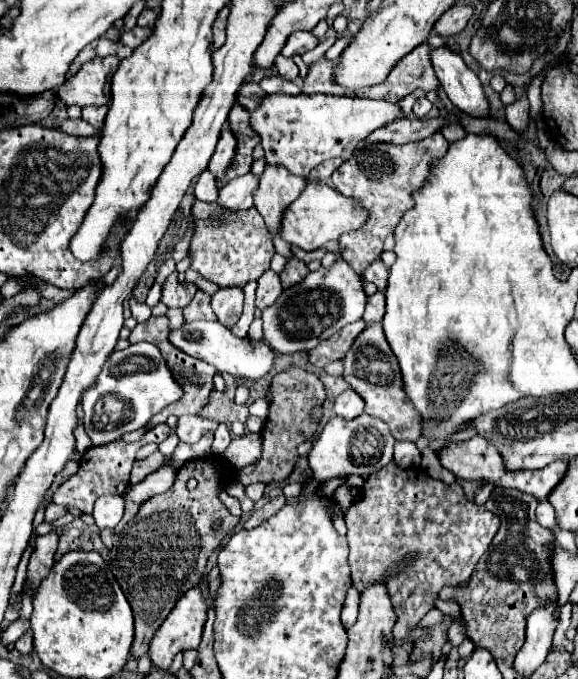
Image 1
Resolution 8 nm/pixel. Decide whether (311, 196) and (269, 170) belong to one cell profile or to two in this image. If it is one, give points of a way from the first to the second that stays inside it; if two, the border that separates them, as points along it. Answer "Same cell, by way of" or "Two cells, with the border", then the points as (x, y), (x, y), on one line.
Two cells, with the border (291, 246), (291, 243), (286, 243), (279, 234), (282, 215), (286, 207), (289, 207), (290, 203), (293, 203), (302, 194), (308, 179)

